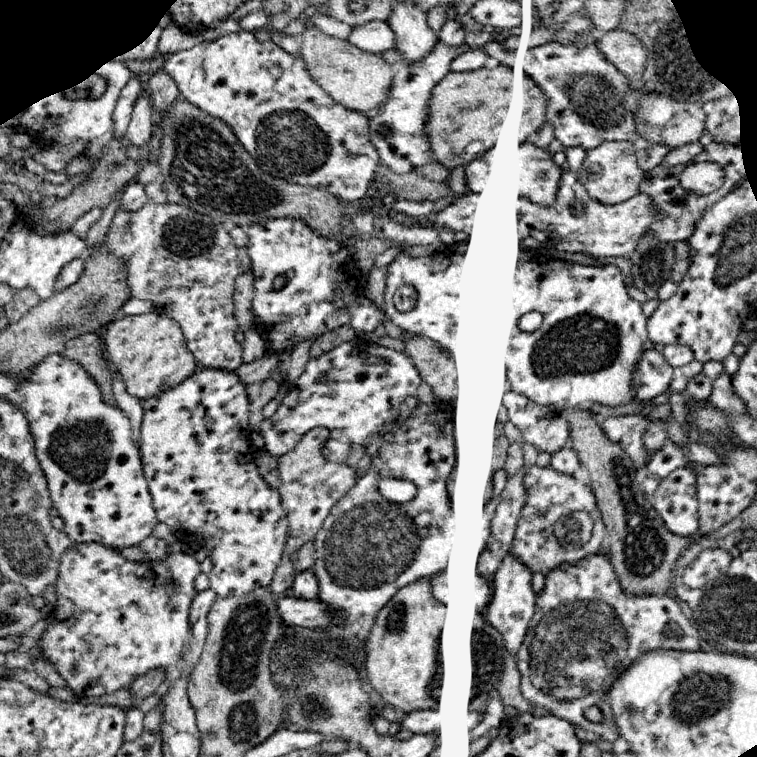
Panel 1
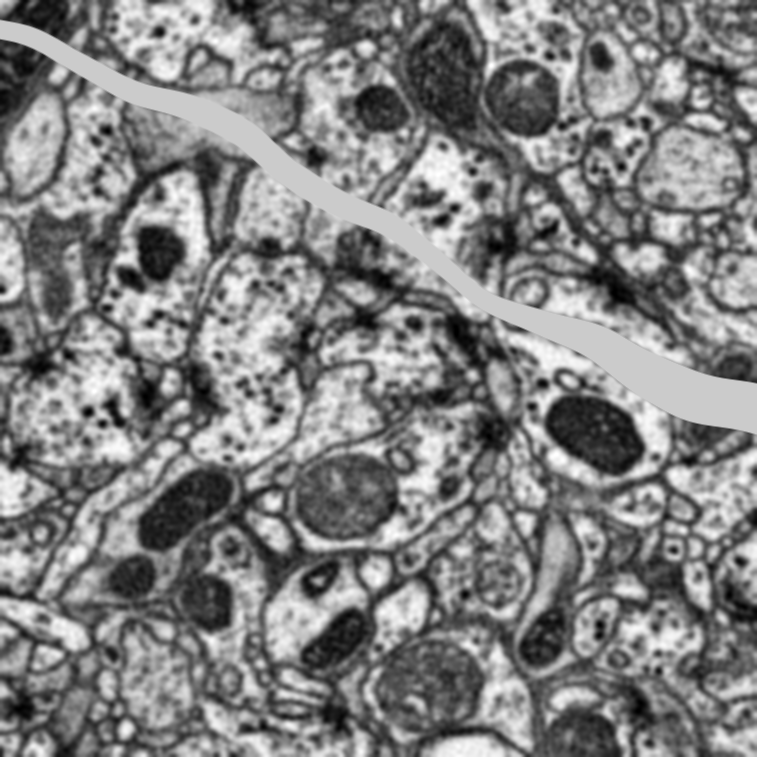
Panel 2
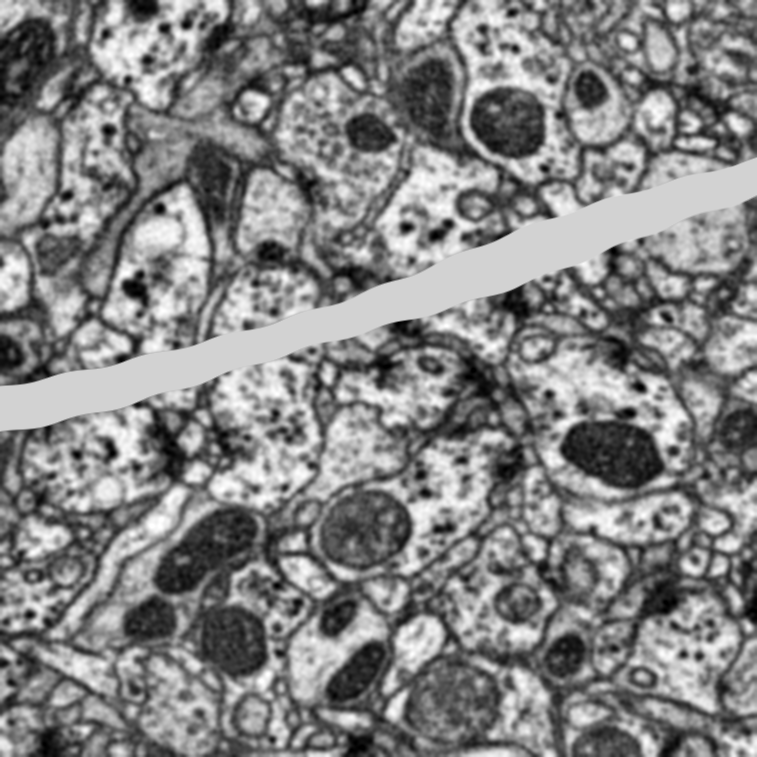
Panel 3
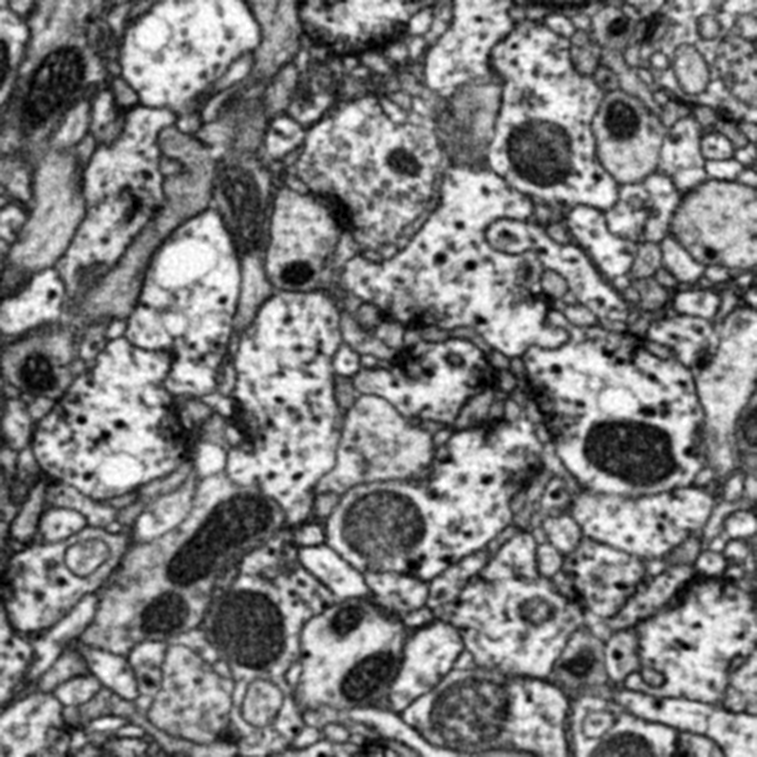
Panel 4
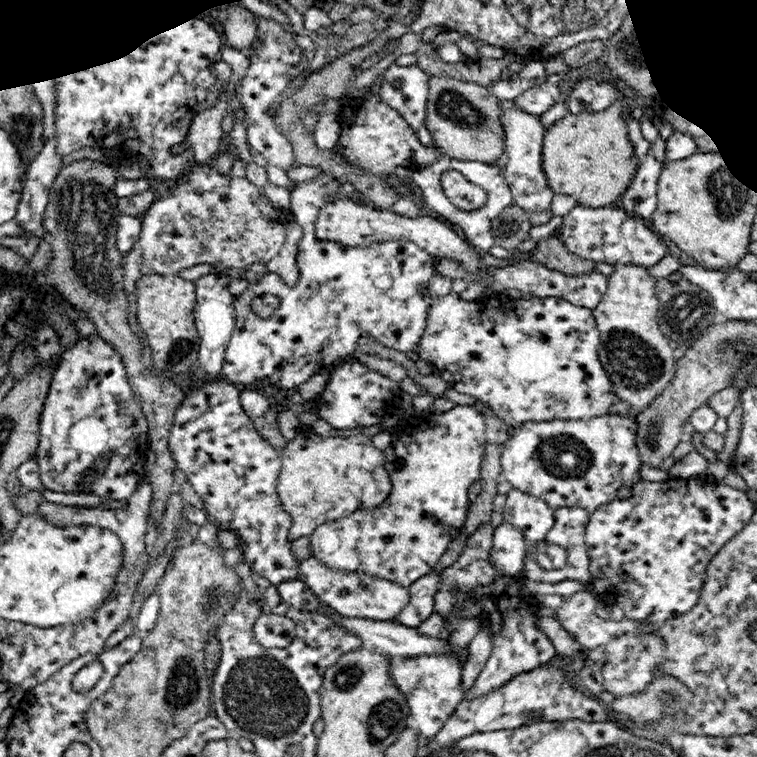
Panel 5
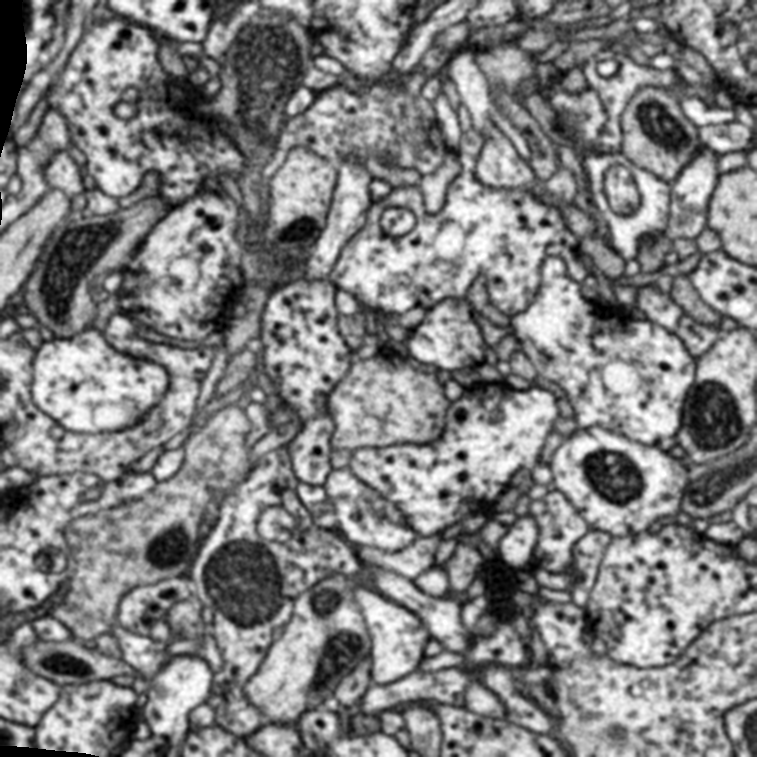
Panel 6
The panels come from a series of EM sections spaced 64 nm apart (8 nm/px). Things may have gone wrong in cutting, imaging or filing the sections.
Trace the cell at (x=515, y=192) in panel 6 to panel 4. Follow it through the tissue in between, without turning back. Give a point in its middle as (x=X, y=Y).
(x=448, y=277)

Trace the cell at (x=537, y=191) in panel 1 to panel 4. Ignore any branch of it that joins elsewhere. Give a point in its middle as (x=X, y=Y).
(x=676, y=259)

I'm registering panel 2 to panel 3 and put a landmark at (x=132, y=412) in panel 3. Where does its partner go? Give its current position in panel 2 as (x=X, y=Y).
(x=114, y=362)

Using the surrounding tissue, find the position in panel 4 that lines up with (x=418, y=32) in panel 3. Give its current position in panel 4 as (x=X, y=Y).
(x=453, y=62)

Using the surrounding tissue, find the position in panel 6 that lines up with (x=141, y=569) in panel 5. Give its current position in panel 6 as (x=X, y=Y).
(x=181, y=416)

